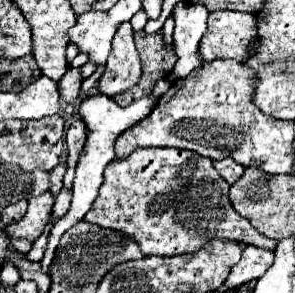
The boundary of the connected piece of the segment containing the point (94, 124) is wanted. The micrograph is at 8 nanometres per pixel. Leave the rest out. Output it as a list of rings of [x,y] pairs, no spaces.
[[[95,95],[95,97],[89,97],[81,103],[79,107],[79,117],[87,123],[87,143],[81,151],[81,157],[79,157],[79,163],[77,163],[77,169],[75,169],[75,181],[73,181],[73,201],[71,201],[71,209],[67,211],[65,217],[61,217],[55,225],[53,225],[53,231],[49,235],[49,243],[47,243],[47,249],[45,249],[45,257],[47,261],[53,261],[53,255],[55,255],[55,249],[59,245],[59,239],[61,235],[71,229],[71,225],[75,225],[77,221],[81,221],[85,217],[85,213],[91,209],[95,197],[97,197],[97,191],[103,183],[103,169],[109,161],[113,161],[115,157],[115,141],[121,133],[125,133],[127,129],[131,129],[133,125],[141,123],[155,107],[157,103],[157,97],[153,95],[147,95],[145,99],[139,99],[139,101],[133,101],[131,105],[127,107],[119,107],[113,103],[113,99],[109,99],[107,95]]]

